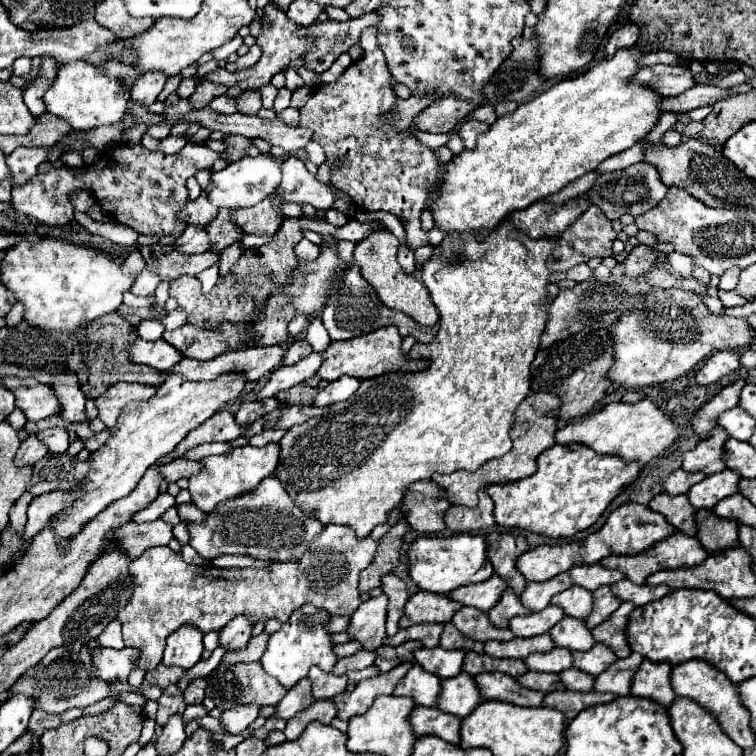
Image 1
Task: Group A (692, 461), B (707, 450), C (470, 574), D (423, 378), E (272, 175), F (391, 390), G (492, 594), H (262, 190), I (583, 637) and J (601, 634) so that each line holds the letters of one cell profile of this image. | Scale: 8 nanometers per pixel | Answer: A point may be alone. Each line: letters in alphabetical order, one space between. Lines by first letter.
A B
C
D F
E H
G
I
J

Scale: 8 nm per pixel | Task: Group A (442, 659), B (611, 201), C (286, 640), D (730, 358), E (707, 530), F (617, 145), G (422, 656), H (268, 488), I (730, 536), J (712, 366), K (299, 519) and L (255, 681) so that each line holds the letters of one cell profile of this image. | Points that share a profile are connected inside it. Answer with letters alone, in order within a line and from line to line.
A G
B
C
D J
E I
F
H K
L

